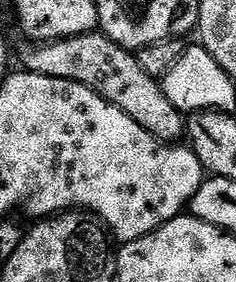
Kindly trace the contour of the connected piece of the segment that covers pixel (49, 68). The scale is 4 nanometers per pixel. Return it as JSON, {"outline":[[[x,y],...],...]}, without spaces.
{"outline":[[[93,31],[61,41],[28,43],[25,46],[20,53],[20,61],[27,72],[66,79],[84,85],[87,89],[95,89],[99,97],[126,111],[126,115],[130,115],[138,127],[146,127],[146,131],[150,131],[160,141],[176,143],[185,136],[185,114],[174,107],[170,99],[166,99],[163,84],[142,71],[140,58],[133,50],[123,49],[104,36],[103,32]]]}

